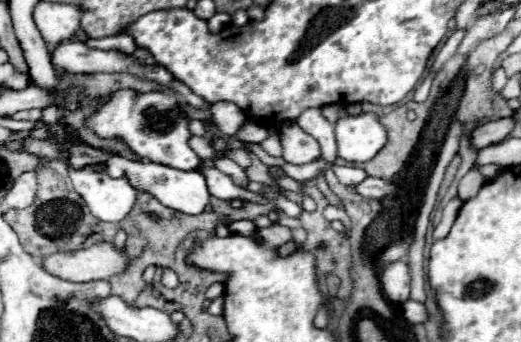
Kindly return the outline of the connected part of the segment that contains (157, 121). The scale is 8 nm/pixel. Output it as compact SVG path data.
M134 89L114 91L94 115L84 119L84 125L100 139L120 139L140 159L164 163L184 171L196 169L200 163L198 155L188 145L192 137L188 129L190 117L182 111L180 97L168 89L148 93L138 93Z

